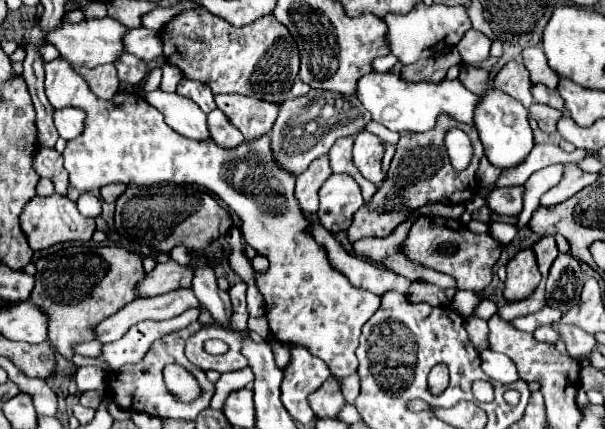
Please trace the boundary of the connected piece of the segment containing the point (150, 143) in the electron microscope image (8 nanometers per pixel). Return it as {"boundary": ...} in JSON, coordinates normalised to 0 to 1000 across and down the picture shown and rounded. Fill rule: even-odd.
{"boundary":[[[74,103],[66,119],[71,142],[78,145],[74,221],[81,240],[91,254],[134,249],[144,263],[140,305],[127,324],[111,329],[111,347],[104,352],[114,427],[131,445],[157,445],[180,427],[223,427],[228,434],[319,427],[345,441],[398,506],[398,543],[405,566],[445,604],[441,632],[421,636],[421,669],[438,697],[438,734],[445,744],[448,776],[464,800],[498,804],[514,828],[537,841],[557,888],[587,869],[587,814],[593,804],[597,762],[623,725],[630,688],[580,664],[567,636],[550,627],[540,604],[540,585],[507,538],[511,520],[494,492],[484,455],[488,413],[464,399],[451,380],[441,333],[445,324],[431,319],[428,329],[412,338],[402,333],[385,352],[362,347],[352,329],[329,333],[309,324],[289,310],[269,282],[269,268],[236,226],[220,217],[193,217],[183,235],[160,231],[137,179],[124,170],[117,147],[96,133],[98,121],[88,105]],[[425,333],[441,333],[441,357],[431,357]],[[431,361],[441,361],[441,455],[435,459],[418,450],[418,436],[425,436],[421,417],[418,431],[385,427],[388,385],[421,371],[421,385],[428,389]]]}

